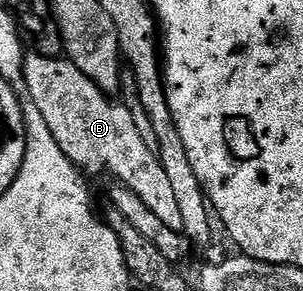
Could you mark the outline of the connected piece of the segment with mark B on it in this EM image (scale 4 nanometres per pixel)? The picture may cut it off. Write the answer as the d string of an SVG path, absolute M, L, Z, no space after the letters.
M32 54L26 55L23 60L23 76L27 81L29 79L29 92L32 104L37 107L39 114L43 114L43 122L47 122L47 130L55 134L55 142L59 142L59 150L69 156L69 160L82 173L101 172L106 168L113 175L114 181L125 184L147 206L151 206L158 218L166 226L171 226L171 230L183 233L182 211L179 210L178 199L175 198L174 191L171 188L170 179L167 178L166 171L161 165L158 153L145 141L145 136L141 133L141 128L137 125L137 120L121 104L116 104L116 99L110 98L106 92L99 90L79 66L72 64L68 58L60 58L53 54Z

